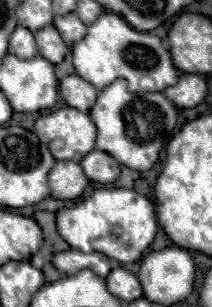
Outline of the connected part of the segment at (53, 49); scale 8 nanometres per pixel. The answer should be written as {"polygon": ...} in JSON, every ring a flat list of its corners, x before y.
{"polygon":[[47,26,47,28,41,28,35,32,35,42,39,46,39,54,45,58,45,60,51,60,51,64,59,64,65,54,67,54,67,46,65,42,61,40,59,32,55,26]]}

